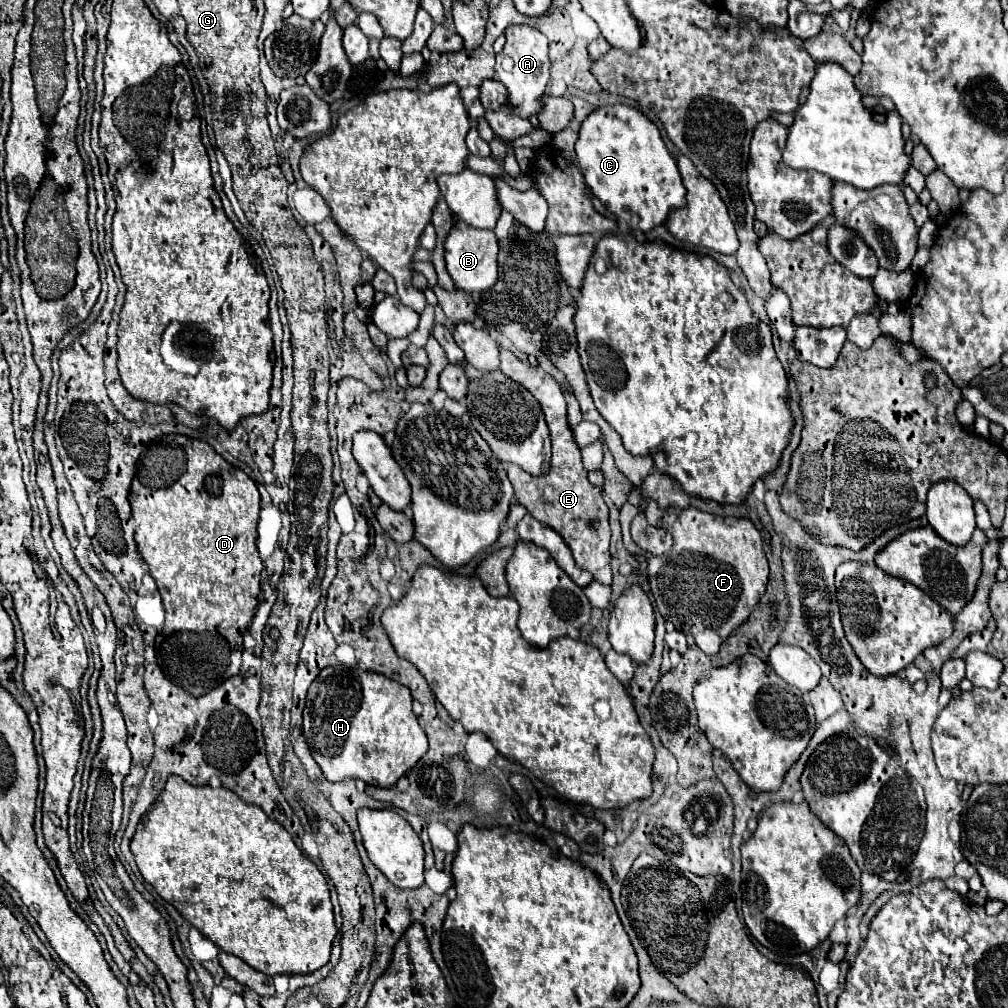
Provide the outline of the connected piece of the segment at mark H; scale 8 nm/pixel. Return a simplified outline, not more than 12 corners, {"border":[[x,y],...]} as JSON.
{"border":[[331,666],[303,708],[329,782],[391,788],[427,752],[411,692]]}

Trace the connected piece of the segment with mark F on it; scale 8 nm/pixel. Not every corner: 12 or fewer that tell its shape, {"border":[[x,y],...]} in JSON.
{"border":[[659,508],[665,556],[649,562],[665,620],[709,656],[747,622],[769,566],[747,518]]}

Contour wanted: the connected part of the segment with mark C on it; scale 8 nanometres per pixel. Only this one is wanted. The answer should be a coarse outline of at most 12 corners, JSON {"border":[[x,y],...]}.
{"border":[[615,104],[581,122],[593,196],[643,232],[685,204],[657,126]]}

